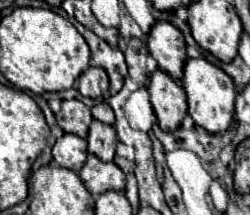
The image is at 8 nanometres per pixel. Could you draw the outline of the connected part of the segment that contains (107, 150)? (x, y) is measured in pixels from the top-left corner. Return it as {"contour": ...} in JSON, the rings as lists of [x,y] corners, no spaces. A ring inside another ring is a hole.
{"contour":[[[93,119],[91,127],[89,127],[89,153],[99,157],[101,161],[113,161],[115,155],[115,147],[117,147],[117,133],[113,129],[113,125],[105,125],[97,119]]]}

